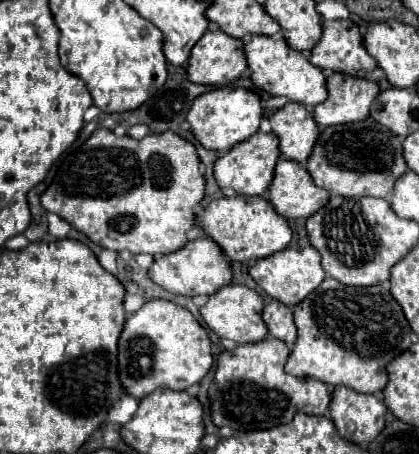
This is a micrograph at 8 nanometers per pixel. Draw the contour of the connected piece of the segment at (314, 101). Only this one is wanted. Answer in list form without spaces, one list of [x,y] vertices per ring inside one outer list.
[[[251,36],[251,40],[243,46],[247,68],[251,72],[251,82],[273,96],[285,96],[291,102],[303,104],[307,110],[313,110],[317,104],[325,102],[327,88],[325,88],[325,76],[319,68],[315,68],[305,54],[291,50],[283,38],[273,36]]]

